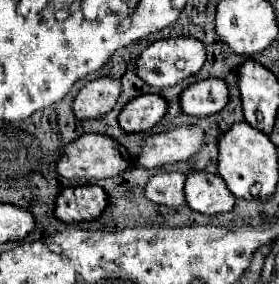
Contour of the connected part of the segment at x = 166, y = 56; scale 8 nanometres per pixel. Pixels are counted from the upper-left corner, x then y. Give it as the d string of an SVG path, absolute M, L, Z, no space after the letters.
M178 36L178 38L164 38L148 46L136 60L136 74L154 88L166 88L176 86L180 80L194 76L206 60L206 50L200 40L190 36Z

